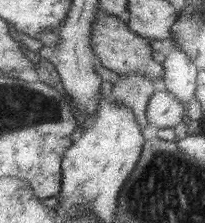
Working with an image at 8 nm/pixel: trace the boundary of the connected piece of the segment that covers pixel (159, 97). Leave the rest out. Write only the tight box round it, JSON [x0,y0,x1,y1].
[145,87,186,128]

